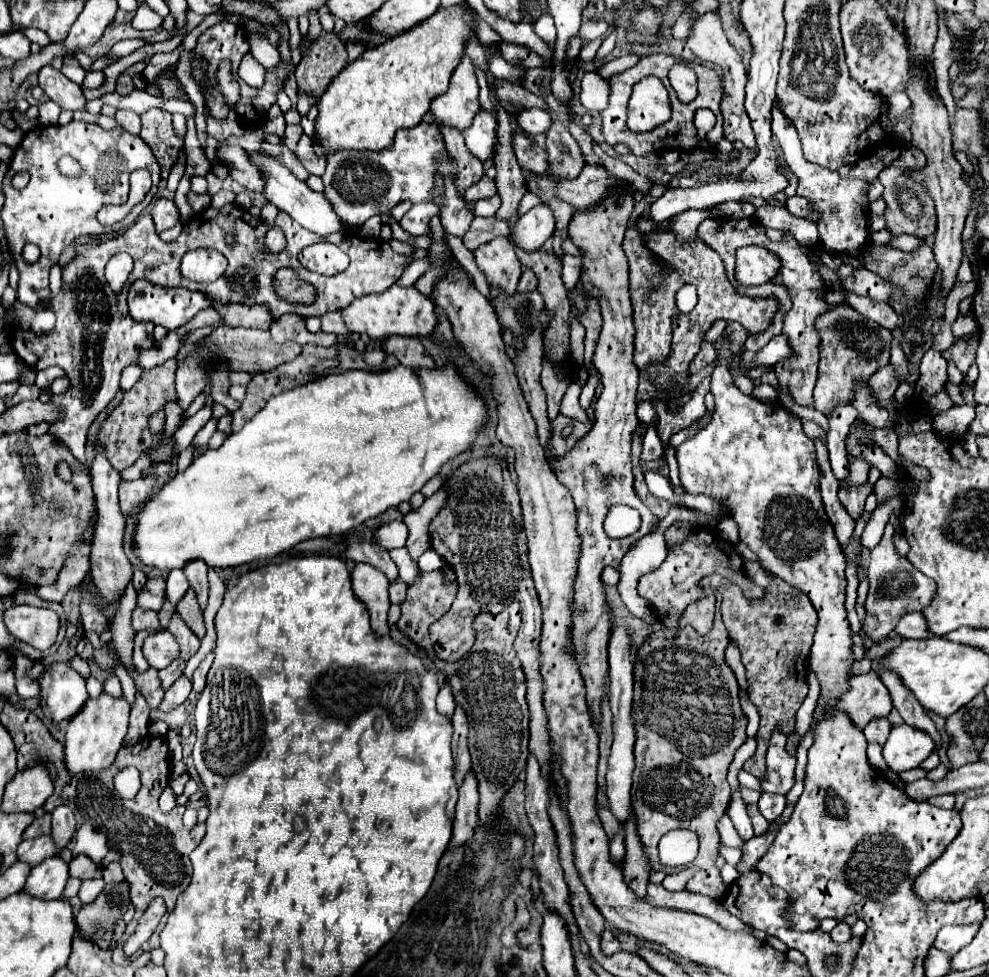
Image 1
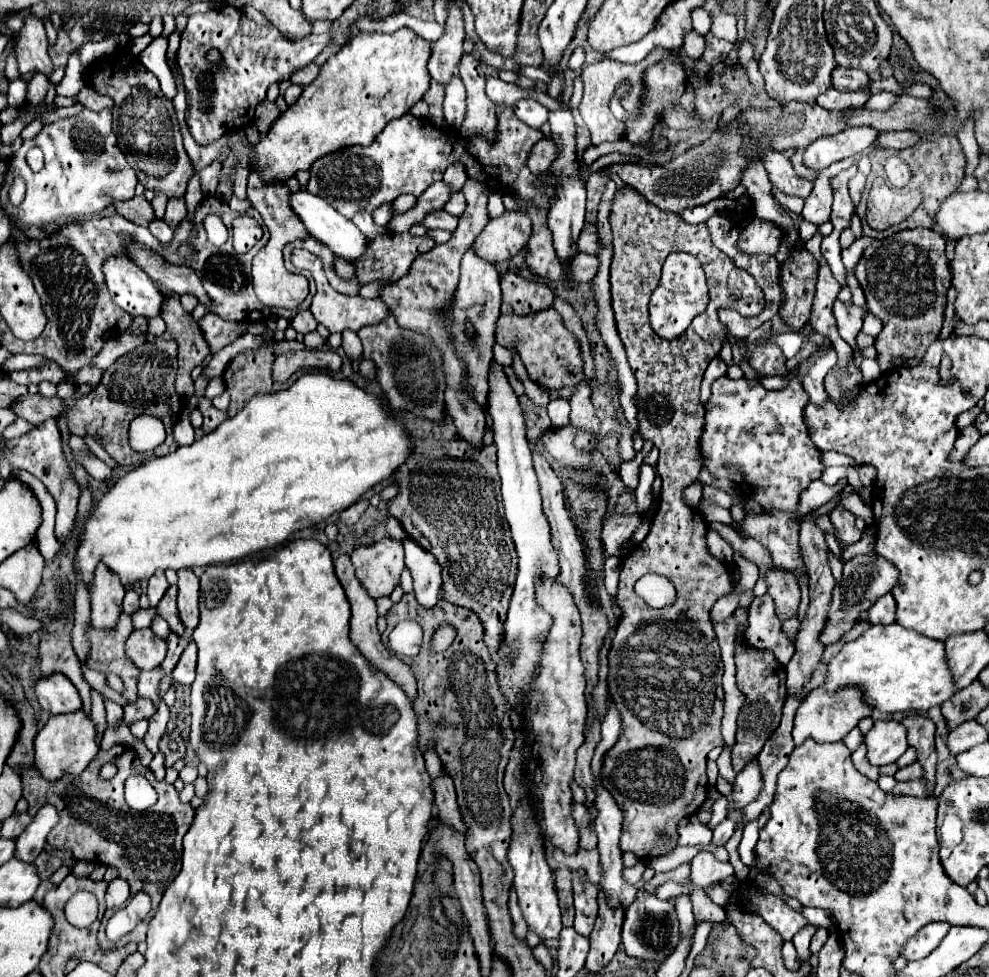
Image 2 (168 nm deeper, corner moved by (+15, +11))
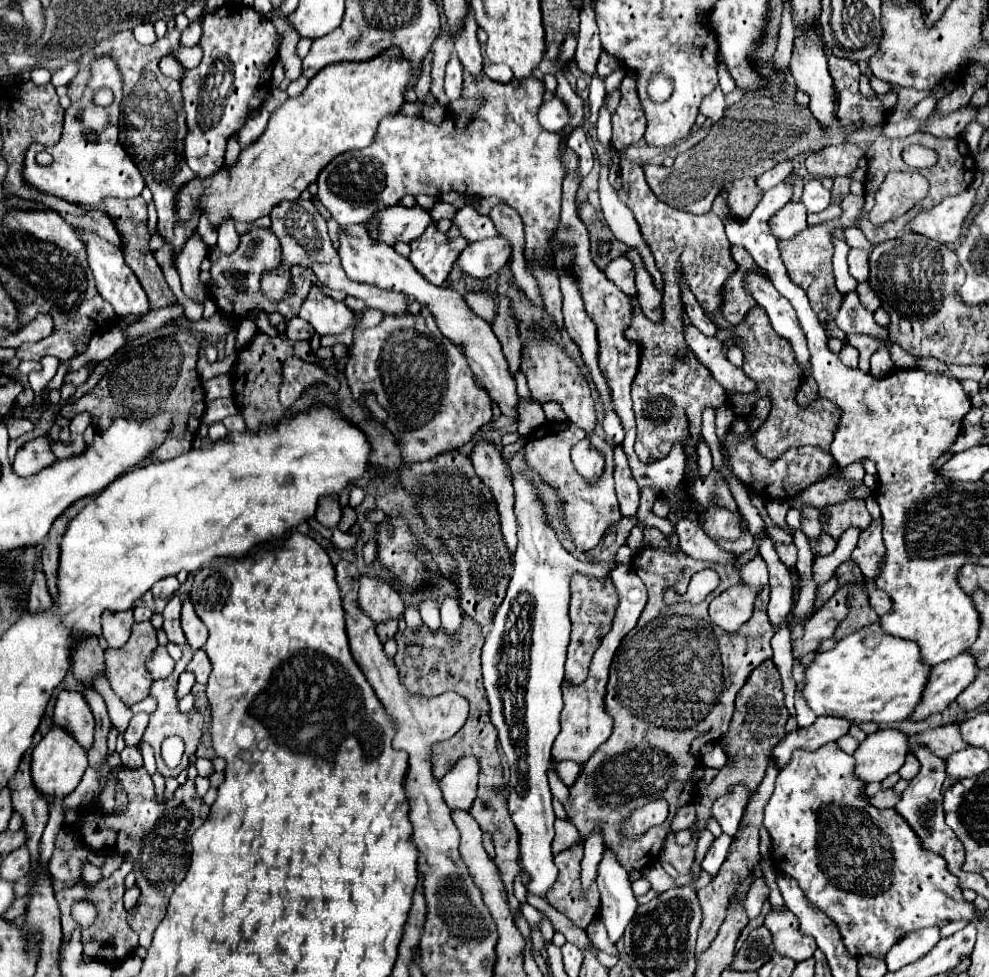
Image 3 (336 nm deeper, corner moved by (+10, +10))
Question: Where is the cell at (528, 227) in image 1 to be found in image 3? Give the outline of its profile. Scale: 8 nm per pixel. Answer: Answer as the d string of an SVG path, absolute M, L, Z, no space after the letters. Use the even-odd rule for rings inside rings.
M495 235L491 239L481 239L469 243L457 263L463 273L471 275L473 279L487 279L501 271L501 267L511 259L511 243L503 235Z

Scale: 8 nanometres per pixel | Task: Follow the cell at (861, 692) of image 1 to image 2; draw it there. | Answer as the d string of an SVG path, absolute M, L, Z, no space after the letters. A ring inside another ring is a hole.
M816 688L808 694L808 698L800 704L796 716L794 716L794 746L800 746L806 738L812 738L814 742L840 742L862 718L870 716L872 708L862 702L862 694L856 688L842 688L834 696L828 696L824 688Z

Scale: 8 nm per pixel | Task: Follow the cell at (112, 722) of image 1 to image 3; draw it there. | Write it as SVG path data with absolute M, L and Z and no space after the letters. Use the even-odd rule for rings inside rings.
M55 725L33 749L33 761L31 761L33 783L43 795L67 797L79 785L87 767L89 767L89 761L87 761L85 747L67 729L61 729L59 725Z

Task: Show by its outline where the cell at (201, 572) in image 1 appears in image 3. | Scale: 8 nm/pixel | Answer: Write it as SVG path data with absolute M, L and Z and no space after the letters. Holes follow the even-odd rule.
M185 595L185 599L183 599L181 627L183 627L183 633L185 633L185 637L187 637L187 643L189 643L193 649L201 649L201 647L205 645L205 641L207 641L207 627L205 627L205 623L201 623L201 619L197 617L189 595Z

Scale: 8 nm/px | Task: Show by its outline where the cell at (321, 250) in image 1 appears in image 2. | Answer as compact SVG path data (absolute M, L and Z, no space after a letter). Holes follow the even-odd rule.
M294 250L294 254L292 254L292 264L294 264L296 268L308 268L308 270L310 270L310 274L312 274L312 278L314 278L314 282L316 282L316 294L314 294L314 298L312 298L310 312L312 312L312 316L316 318L316 322L322 324L322 326L326 326L330 332L344 332L344 330L354 330L354 332L356 332L356 330L360 330L360 328L364 328L364 326L378 324L378 322L384 320L384 316L388 314L388 306L386 306L382 300L378 300L378 298L374 298L374 300L364 300L364 298L360 298L360 296L344 296L344 294L332 290L330 284L328 284L328 280L326 280L326 276L324 276L322 262L320 262L314 254L310 254L310 252L306 252L306 250Z

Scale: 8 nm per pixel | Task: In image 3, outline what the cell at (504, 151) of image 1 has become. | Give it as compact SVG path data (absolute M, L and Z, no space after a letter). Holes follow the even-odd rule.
M469 13L469 17L465 21L467 21L465 29L463 29L461 37L457 37L455 49L461 59L463 69L469 75L479 75L479 73L483 73L483 57L481 57L481 49L479 49L479 41L477 41L477 23L475 23L473 13Z

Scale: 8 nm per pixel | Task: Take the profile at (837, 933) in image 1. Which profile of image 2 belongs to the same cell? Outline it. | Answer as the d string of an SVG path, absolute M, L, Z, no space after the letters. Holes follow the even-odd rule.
M820 928L814 936L812 936L812 942L810 942L810 952L812 954L818 954L818 950L824 946L824 942L828 940L828 930Z

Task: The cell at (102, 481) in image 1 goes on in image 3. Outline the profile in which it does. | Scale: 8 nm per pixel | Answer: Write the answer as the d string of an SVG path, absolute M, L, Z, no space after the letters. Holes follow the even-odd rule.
M133 609L127 611L107 611L103 615L103 637L107 639L109 647L121 647L131 633L133 625Z

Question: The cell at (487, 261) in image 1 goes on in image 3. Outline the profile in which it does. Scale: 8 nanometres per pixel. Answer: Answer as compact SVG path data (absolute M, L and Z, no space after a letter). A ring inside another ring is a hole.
M421 307L417 315L405 315L405 317L385 315L377 327L355 331L353 355L345 367L345 377L349 381L353 397L359 399L361 393L375 391L379 405L389 411L391 417L385 421L385 427L401 441L405 463L427 461L439 453L459 449L485 423L491 421L491 399L485 393L485 389L475 383L475 373L469 367L463 347L449 341L439 331L433 319L435 319L433 313L427 307ZM415 331L419 333L419 339L425 343L415 343ZM443 371L447 379L443 379Z

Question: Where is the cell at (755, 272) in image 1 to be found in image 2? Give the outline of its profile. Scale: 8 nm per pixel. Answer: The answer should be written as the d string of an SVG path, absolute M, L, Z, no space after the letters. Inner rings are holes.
M752 220L742 228L738 248L746 254L776 254L780 242L780 228L764 220Z

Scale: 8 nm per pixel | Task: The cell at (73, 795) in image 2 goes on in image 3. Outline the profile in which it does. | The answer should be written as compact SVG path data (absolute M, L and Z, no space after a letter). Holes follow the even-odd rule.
M121 767L117 777L129 799L123 809L113 809L111 813L97 813L97 805L91 805L83 813L81 809L67 809L63 825L71 829L79 837L79 841L85 841L95 853L119 853L123 857L135 859L133 873L137 875L137 887L141 889L141 897L137 905L129 911L127 925L139 935L139 945L147 949L151 945L155 927L165 917L171 893L183 881L189 869L191 837L209 815L209 805L205 805L203 799L195 795L193 781L177 787L175 797L167 803L159 803L155 795L155 785L145 767Z

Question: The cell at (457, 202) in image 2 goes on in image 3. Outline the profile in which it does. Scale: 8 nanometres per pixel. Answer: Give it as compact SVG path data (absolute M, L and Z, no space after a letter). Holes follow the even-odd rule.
M437 201L437 203L433 205L433 209L431 209L433 221L439 221L439 219L453 219L455 213L457 213L457 209L455 209L453 205L449 205L449 203L443 203L443 201Z

